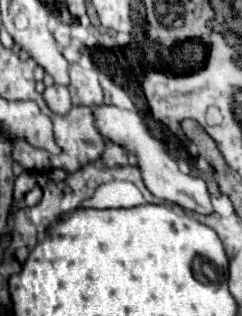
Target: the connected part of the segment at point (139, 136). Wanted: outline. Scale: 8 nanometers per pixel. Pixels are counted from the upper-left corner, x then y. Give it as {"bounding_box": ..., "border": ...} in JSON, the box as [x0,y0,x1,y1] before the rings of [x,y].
{"bounding_box":[92,105,212,215],"border":[[[96,105],[96,107],[92,107],[92,113],[94,113],[94,125],[106,141],[112,141],[112,143],[120,145],[126,153],[132,153],[134,157],[138,157],[138,167],[142,171],[142,179],[154,197],[176,203],[182,209],[196,211],[202,215],[212,213],[212,203],[210,203],[206,183],[200,177],[190,177],[178,169],[178,163],[168,155],[168,151],[164,149],[164,143],[150,135],[150,131],[138,111],[118,109],[114,105]]]}

